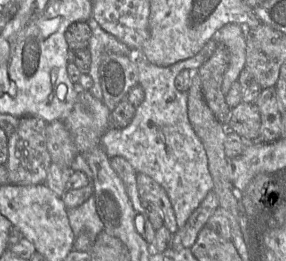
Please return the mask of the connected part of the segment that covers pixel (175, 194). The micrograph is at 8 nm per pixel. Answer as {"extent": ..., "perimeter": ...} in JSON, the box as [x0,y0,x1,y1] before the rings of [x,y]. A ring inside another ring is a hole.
{"extent":[87,17,217,228],"perimeter":[[[94,17],[87,21],[91,28],[89,51],[91,67],[89,75],[93,83],[100,83],[99,66],[106,53],[130,56],[139,74],[139,85],[145,91],[144,101],[136,108],[132,122],[123,129],[110,127],[101,138],[101,147],[111,159],[124,157],[137,171],[152,177],[167,192],[175,211],[177,225],[182,228],[214,183],[209,171],[208,157],[200,138],[194,131],[188,116],[188,92],[179,91],[175,86],[178,74],[185,70],[198,70],[214,53],[217,39],[210,39],[193,57],[169,66],[151,63],[141,51],[133,52],[126,44],[106,32]]]}

